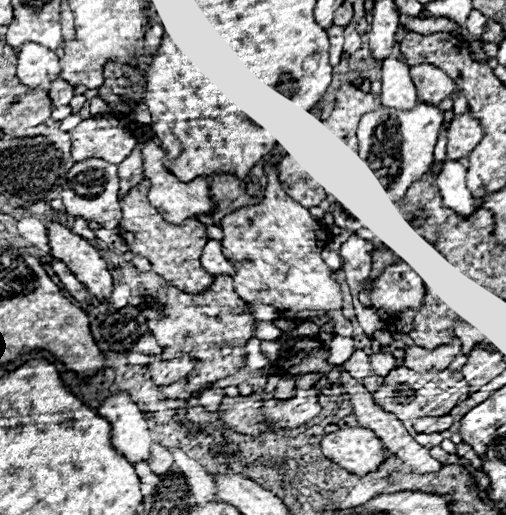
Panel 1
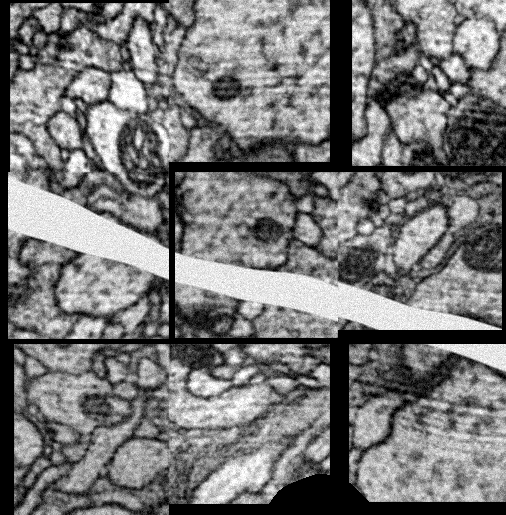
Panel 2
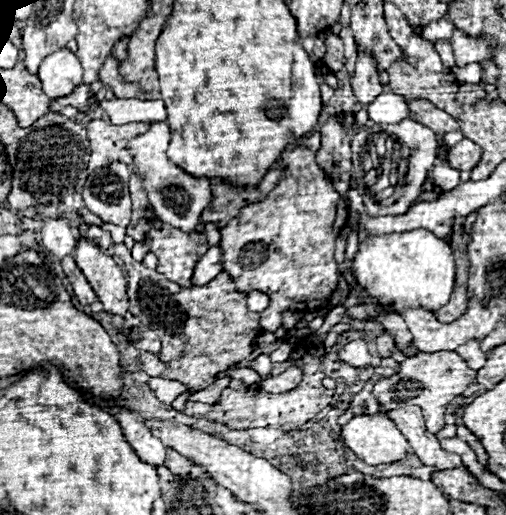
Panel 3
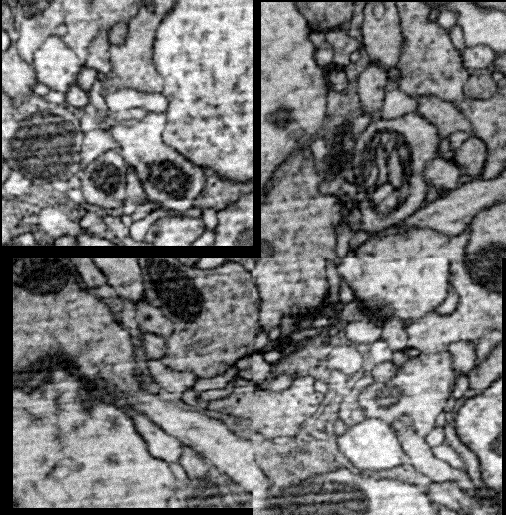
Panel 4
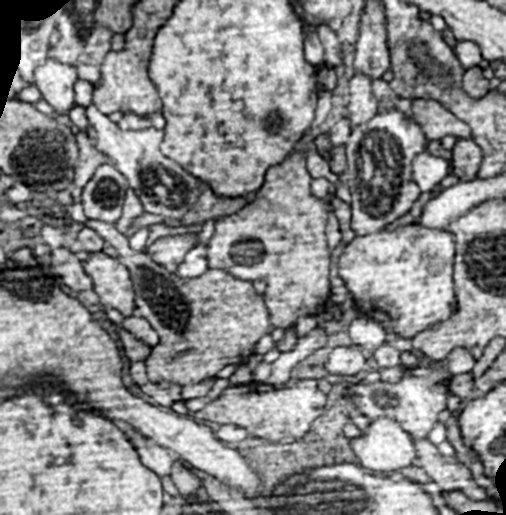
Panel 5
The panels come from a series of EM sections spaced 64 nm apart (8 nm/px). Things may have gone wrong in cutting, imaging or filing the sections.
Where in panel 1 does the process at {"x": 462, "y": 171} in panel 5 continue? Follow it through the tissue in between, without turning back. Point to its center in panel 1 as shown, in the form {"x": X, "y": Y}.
{"x": 465, "y": 134}

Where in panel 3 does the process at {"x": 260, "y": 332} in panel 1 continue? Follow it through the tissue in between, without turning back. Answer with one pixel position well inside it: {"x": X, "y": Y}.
{"x": 300, "y": 219}

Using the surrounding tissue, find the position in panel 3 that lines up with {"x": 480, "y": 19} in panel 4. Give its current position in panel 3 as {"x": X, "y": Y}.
{"x": 467, "y": 35}

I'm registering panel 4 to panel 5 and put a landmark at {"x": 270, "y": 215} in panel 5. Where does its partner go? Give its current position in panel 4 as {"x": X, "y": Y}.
{"x": 278, "y": 216}

